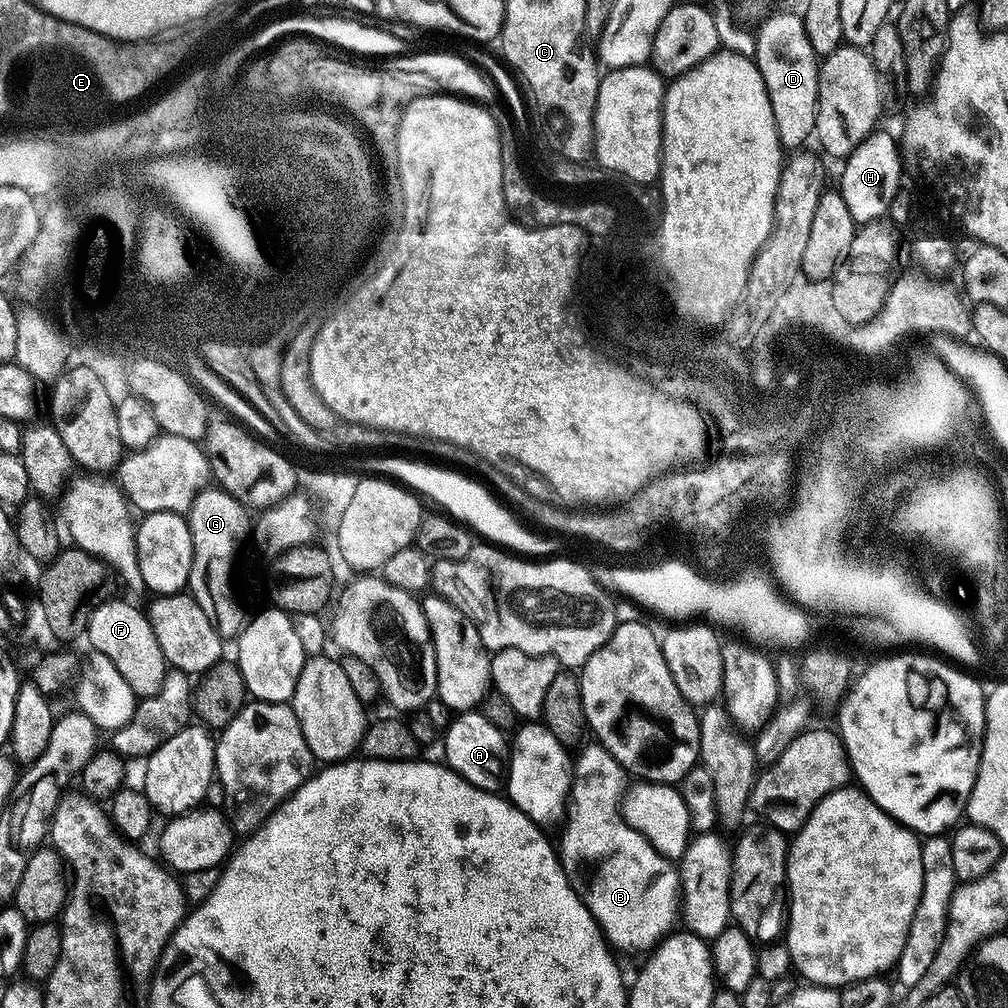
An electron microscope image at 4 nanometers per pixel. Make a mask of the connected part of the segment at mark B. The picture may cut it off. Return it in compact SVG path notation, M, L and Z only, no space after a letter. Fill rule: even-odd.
M599 742L591 743L585 743L579 749L580 757L574 760L572 788L568 791L568 806L562 821L564 833L560 836L560 844L558 840L560 865L564 867L570 886L596 919L596 925L609 945L617 953L648 954L677 927L682 912L682 876L673 861L654 850L645 836L625 822L620 805L624 803L624 795L630 788L630 777Z

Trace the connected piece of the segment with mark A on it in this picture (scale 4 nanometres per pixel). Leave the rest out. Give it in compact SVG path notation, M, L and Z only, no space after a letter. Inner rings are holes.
M480 710L459 713L443 733L442 744L443 740L447 767L463 780L487 792L499 793L505 787L510 744L505 733L488 722Z

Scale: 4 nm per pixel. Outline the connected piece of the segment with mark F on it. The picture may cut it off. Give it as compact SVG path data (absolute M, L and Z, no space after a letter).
M109 598L94 609L88 620L86 640L93 644L91 647L95 651L110 658L135 696L143 698L158 694L170 671L170 665L162 654L162 646L158 646L158 638L154 638L147 615L139 612L134 605L116 599Z

